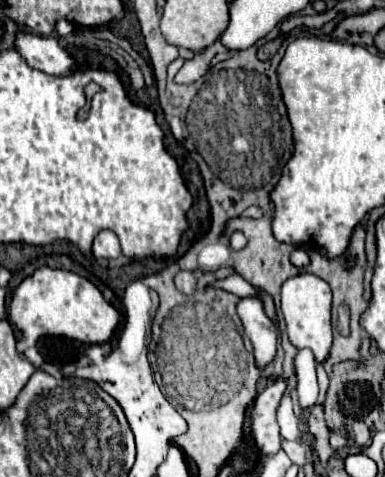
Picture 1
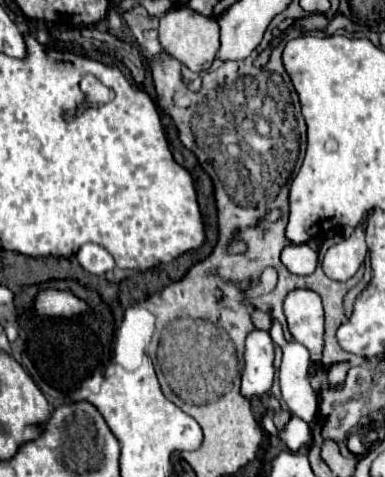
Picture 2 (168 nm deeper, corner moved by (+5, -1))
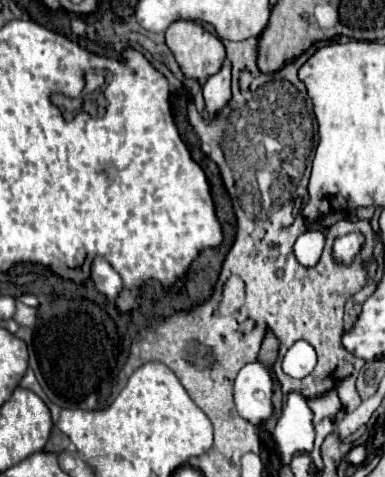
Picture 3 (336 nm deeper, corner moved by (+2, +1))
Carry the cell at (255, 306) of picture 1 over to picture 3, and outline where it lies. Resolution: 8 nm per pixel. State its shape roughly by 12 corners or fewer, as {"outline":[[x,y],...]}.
{"outline":[[261,360],[235,378],[237,412],[261,424],[273,412],[273,378]]}

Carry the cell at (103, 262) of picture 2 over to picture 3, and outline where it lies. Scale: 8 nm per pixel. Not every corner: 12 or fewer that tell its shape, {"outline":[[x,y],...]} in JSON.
{"outline":[[97,256],[91,278],[99,292],[115,300],[123,282],[113,266]]}

